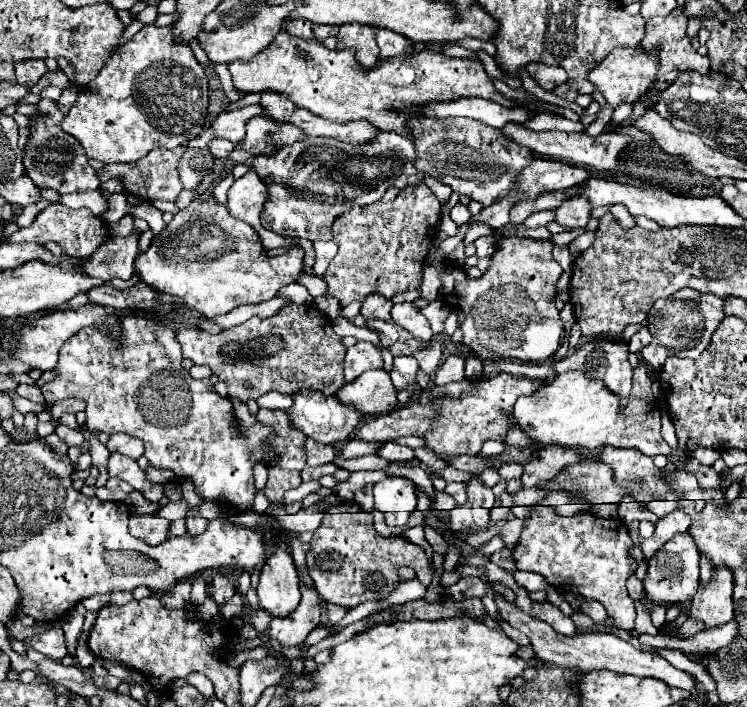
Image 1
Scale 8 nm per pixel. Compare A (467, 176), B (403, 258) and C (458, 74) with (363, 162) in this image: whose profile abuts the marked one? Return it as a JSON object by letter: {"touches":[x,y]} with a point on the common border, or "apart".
{"A":{"touches":[416,157]},"B":{"touches":[348,211]},"C":{"touches":[396,133]}}

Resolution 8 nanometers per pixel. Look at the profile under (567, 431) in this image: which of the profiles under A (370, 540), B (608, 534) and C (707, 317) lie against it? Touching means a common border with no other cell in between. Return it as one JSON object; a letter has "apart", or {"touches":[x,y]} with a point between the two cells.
{"A":"apart","B":"apart","C":{"touches":[646,364]}}

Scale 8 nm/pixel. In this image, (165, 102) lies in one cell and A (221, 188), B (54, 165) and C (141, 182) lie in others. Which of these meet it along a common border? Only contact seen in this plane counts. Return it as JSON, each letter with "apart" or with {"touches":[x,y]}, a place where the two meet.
{"A":"apart","B":{"touches":[74,138]},"C":{"touches":[154,149]}}

